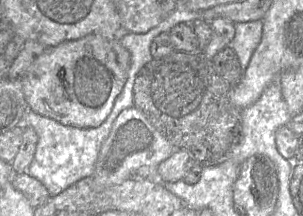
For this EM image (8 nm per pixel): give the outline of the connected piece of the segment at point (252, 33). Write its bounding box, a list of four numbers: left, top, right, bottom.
[228,20,263,73]

